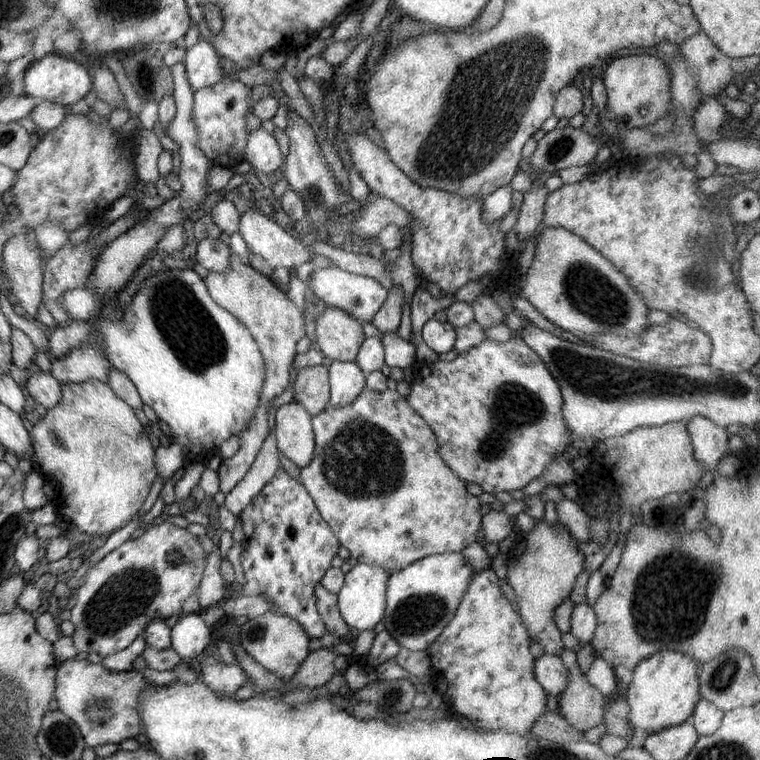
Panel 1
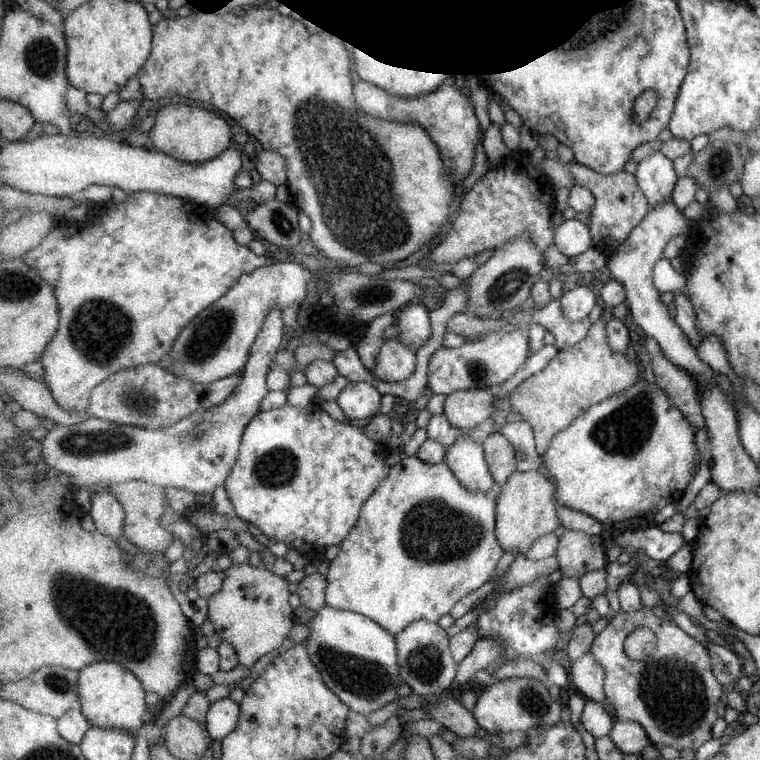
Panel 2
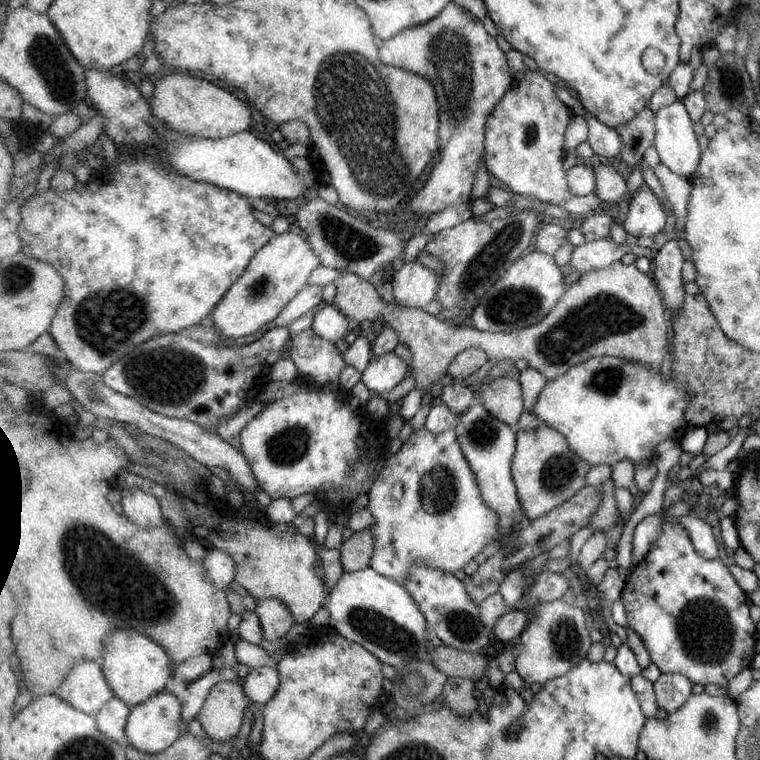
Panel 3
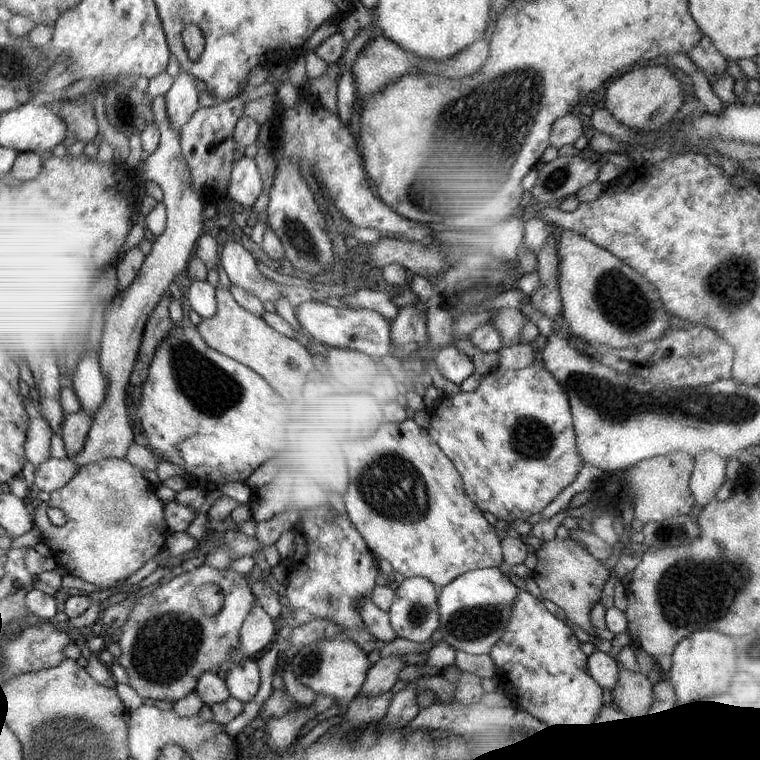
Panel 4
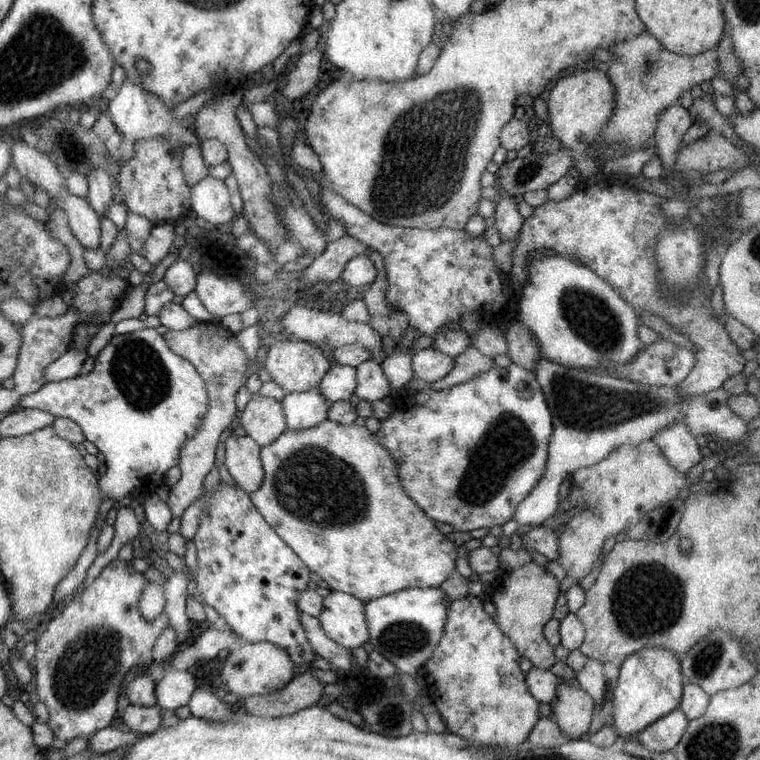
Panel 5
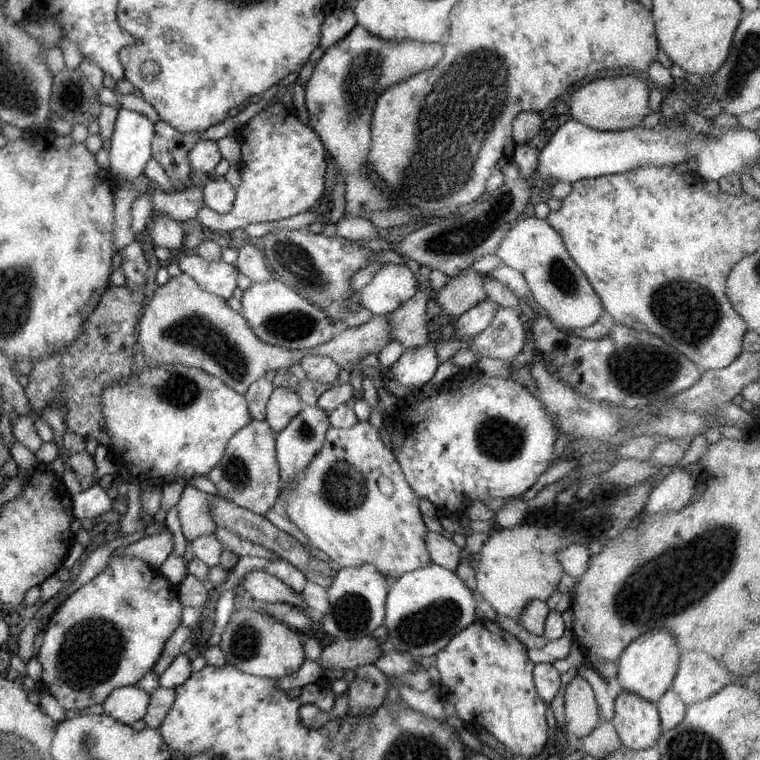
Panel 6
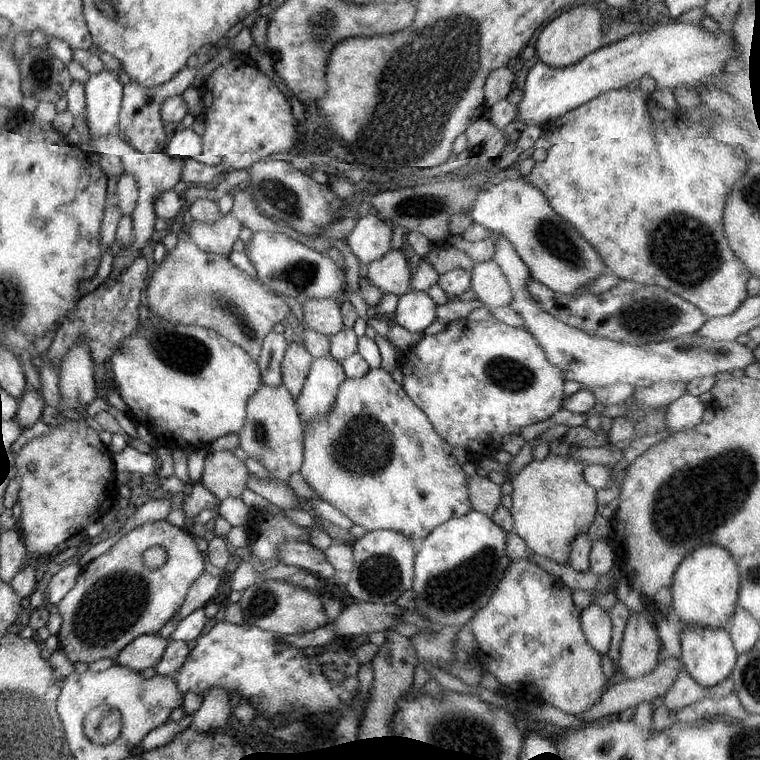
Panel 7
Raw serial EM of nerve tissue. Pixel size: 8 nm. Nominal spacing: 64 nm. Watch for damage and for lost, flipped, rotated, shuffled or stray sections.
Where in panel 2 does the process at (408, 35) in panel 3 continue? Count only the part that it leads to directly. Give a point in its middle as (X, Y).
(450, 119)

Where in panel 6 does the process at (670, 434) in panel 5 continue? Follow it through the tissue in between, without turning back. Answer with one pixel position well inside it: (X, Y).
(674, 492)

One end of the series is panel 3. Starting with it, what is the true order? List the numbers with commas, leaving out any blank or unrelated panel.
3, 6, 7, 2, 4, 1, 5

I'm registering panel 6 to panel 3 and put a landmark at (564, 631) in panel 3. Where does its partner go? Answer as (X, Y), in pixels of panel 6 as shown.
(248, 629)

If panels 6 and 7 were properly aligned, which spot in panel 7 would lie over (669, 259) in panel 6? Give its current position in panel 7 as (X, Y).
(661, 190)

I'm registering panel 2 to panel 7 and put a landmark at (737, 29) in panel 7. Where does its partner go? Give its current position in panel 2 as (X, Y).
(0, 146)

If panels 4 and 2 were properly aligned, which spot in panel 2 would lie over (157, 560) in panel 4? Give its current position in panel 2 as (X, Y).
(692, 603)

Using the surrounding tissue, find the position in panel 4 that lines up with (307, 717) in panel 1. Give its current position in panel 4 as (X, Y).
(370, 735)

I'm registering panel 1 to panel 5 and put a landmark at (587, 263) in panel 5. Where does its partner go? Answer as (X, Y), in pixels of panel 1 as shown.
(603, 247)

